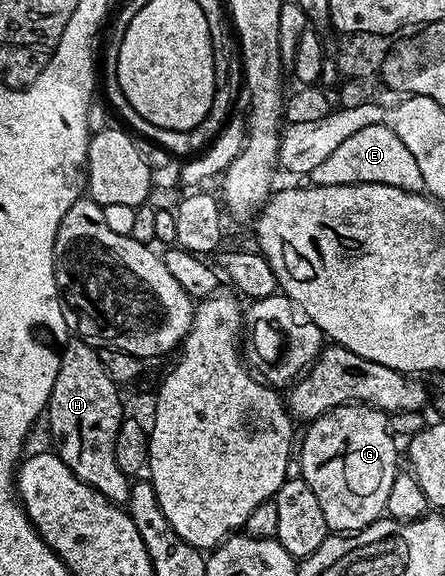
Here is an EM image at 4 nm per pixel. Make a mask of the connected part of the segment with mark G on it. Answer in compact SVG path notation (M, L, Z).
M342 403L339 407L332 408L331 411L326 411L319 418L310 420L307 431L307 436L303 439L303 448L298 448L297 451L297 467L301 470L301 478L307 482L309 489L313 489L313 493L317 493L317 502L321 504L321 513L325 513L325 525L328 532L331 533L354 533L365 529L373 521L377 521L387 510L387 502L389 501L389 489L393 489L393 481L397 474L395 462L398 461L399 455L395 452L395 439L391 436L391 431L387 428L388 416L380 411L377 407L372 407L370 403Z

